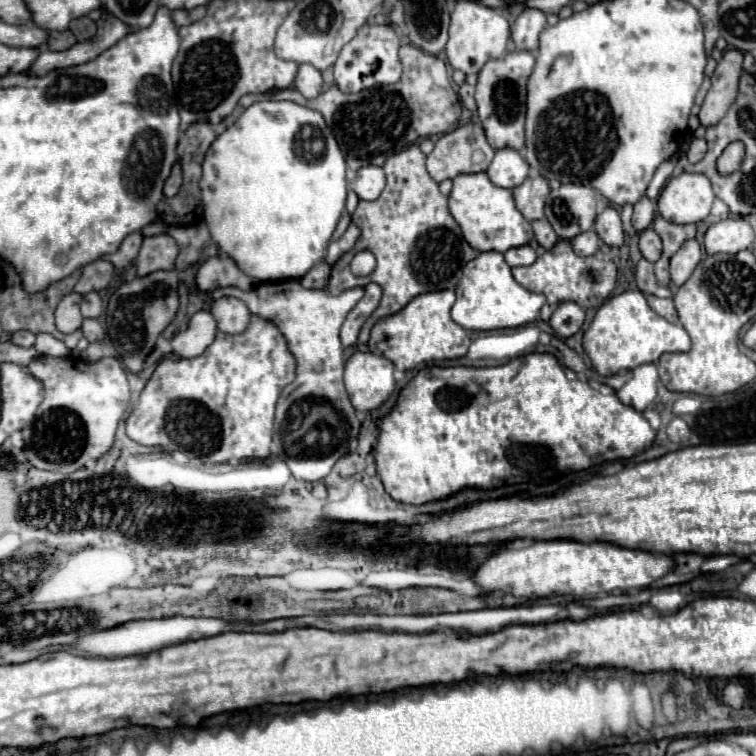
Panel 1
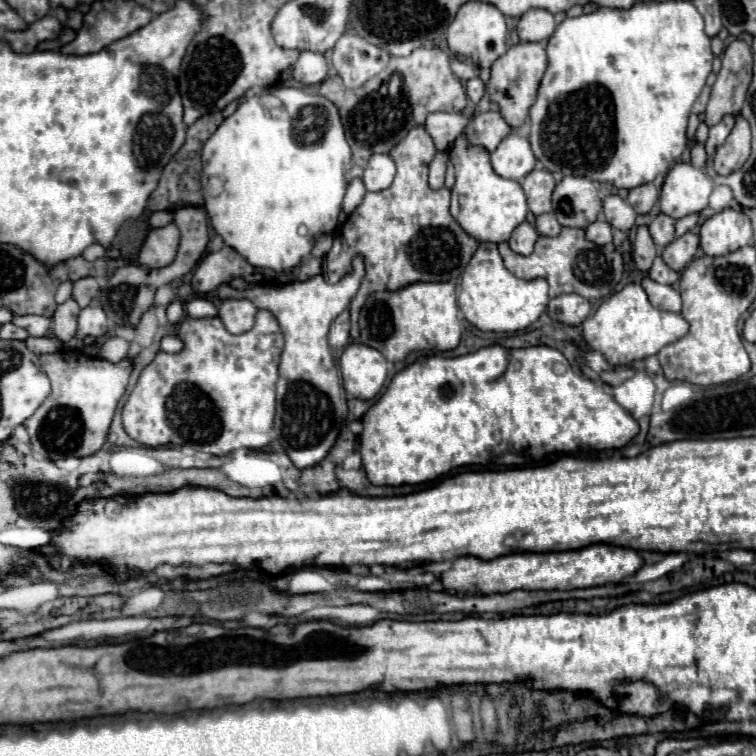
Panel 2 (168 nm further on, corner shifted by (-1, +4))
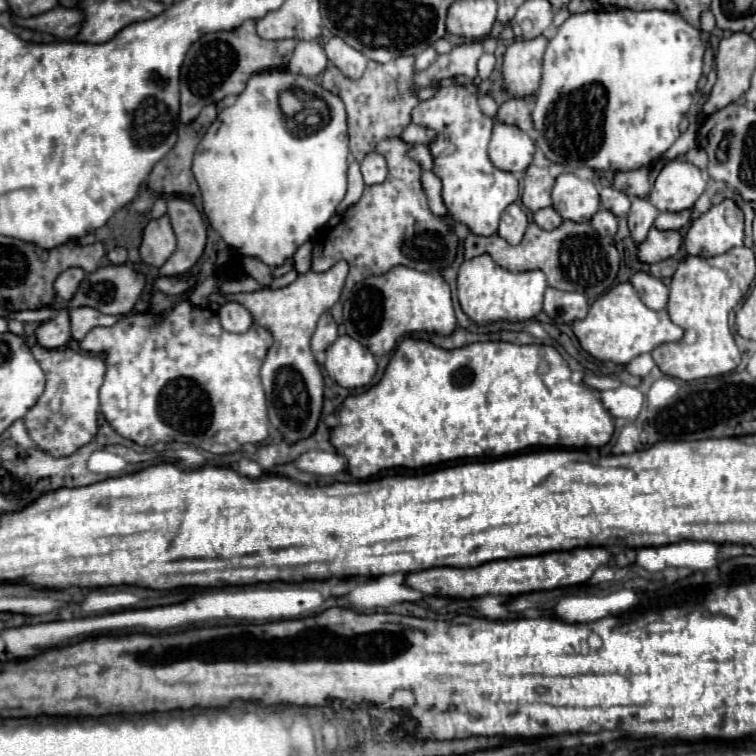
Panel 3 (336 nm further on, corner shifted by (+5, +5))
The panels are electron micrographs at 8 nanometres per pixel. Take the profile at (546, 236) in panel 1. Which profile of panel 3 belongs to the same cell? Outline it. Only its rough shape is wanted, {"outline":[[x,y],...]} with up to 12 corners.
{"outline":[[538,209],[534,221],[542,229],[554,229],[562,217],[552,209]]}

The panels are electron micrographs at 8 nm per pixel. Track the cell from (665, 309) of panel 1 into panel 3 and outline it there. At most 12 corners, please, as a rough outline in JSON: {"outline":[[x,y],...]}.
{"outline":[[638,271],[630,281],[642,303],[666,307],[670,291],[660,279]]}

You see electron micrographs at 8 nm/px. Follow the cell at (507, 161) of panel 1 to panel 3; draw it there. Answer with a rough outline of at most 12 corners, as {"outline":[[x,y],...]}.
{"outline":[[494,123],[488,155],[498,169],[524,171],[534,141],[526,131]]}

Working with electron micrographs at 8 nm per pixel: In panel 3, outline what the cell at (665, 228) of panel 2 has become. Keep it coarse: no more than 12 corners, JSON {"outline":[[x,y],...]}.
{"outline":[[690,209],[660,213],[654,225],[662,231],[690,223]]}

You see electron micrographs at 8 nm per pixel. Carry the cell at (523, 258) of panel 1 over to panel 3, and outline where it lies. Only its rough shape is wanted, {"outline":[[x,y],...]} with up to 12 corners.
{"outline":[[518,203],[506,207],[498,235],[518,245],[528,227]]}

